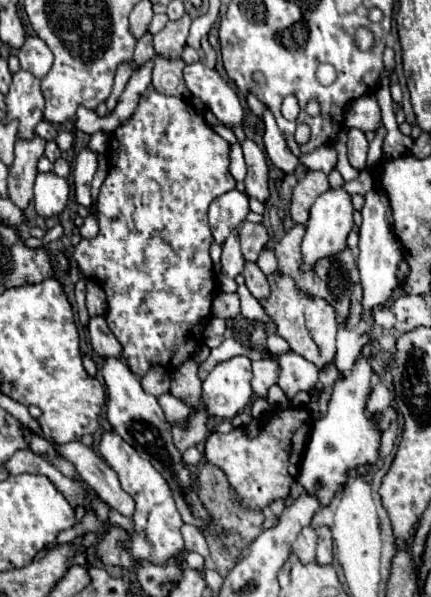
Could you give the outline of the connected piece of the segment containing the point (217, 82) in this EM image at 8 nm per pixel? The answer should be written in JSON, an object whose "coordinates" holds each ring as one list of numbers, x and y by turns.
{"coordinates":[[195,62,185,66,185,82,191,94,199,96,215,118,225,126,243,126,245,110,235,88,217,70]]}

